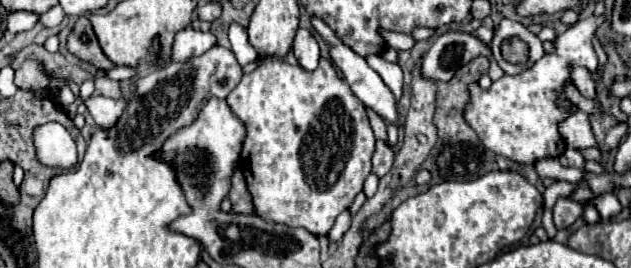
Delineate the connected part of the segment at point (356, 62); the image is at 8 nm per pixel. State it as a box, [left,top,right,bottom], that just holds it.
[311,16,399,122]

